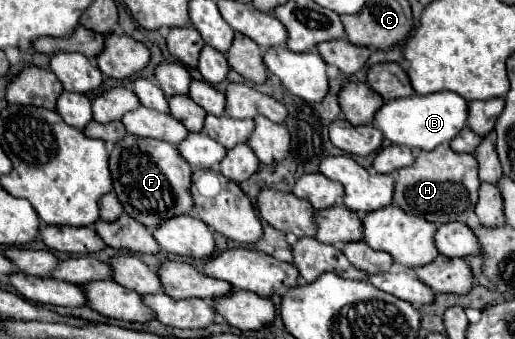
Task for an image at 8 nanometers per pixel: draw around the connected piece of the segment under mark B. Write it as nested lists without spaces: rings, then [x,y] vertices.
[[[437,92],[427,96],[409,96],[385,102],[381,110],[377,110],[373,124],[383,132],[387,140],[397,146],[409,146],[411,150],[433,150],[439,144],[449,144],[463,128],[465,118],[469,116],[469,108],[465,98],[453,92]]]

